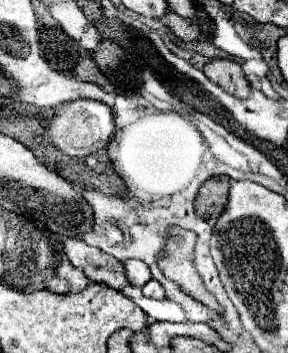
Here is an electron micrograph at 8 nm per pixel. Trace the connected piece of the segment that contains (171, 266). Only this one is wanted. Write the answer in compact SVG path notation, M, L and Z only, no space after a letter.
M178 227L170 229L170 237L164 247L166 255L160 259L160 269L168 279L178 283L188 295L192 295L194 299L198 299L200 303L212 309L218 309L220 307L218 301L214 299L214 295L208 293L198 271L194 269L192 263L194 243L196 243L196 235L192 231L178 229Z

